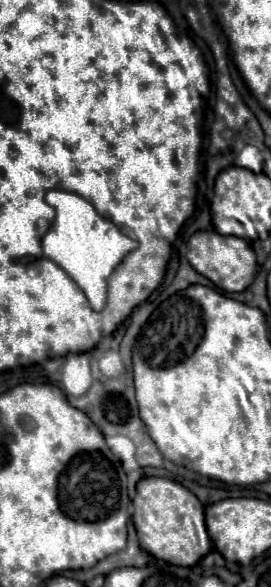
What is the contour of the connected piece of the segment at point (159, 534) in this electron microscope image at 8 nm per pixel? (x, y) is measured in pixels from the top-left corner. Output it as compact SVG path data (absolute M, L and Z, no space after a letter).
M142 478L138 482L138 492L134 498L134 514L132 514L140 546L156 556L158 560L172 562L174 566L191 567L200 562L212 549L212 543L208 536L205 524L204 506L201 502L182 484L168 480L168 478Z

